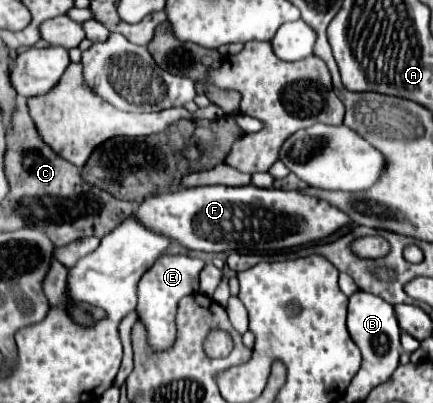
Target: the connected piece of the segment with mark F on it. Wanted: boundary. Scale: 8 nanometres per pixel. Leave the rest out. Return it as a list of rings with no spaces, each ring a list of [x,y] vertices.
[[[209,185],[163,193],[147,197],[135,215],[143,225],[171,237],[183,247],[207,253],[279,253],[305,243],[309,245],[327,239],[351,223],[347,213],[323,199],[301,191],[285,191],[275,187],[261,189],[255,185]]]

